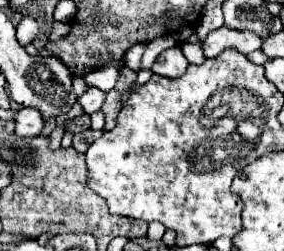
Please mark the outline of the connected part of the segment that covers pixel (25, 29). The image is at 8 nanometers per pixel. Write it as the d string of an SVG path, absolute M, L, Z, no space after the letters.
M23 17L21 23L19 23L19 27L17 27L19 45L21 45L21 47L27 47L27 45L33 41L35 35L37 35L37 25L35 25L35 21L33 21L31 17Z

